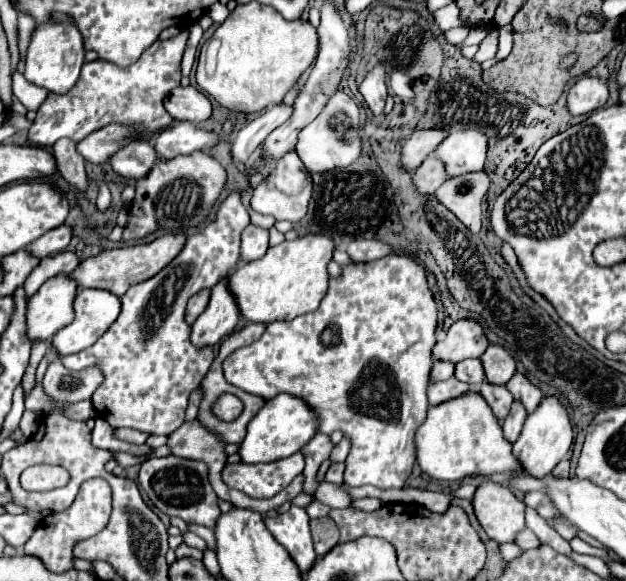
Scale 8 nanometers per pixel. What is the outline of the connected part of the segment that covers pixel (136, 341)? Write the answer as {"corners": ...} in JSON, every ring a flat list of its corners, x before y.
{"corners":[[233,192,217,210,215,222,187,238,181,254,155,278,131,286,121,296,121,314,111,328,89,348,59,356,69,370,99,364,105,380,93,394,97,414,113,428,135,428,147,434,171,434,185,422,189,394,201,384,213,362,213,348,197,350,189,342,191,328,183,314,187,300,203,288,213,288,239,264,239,238,249,214]]}

